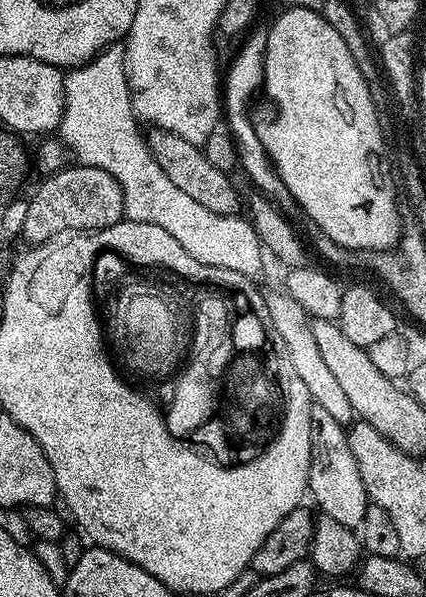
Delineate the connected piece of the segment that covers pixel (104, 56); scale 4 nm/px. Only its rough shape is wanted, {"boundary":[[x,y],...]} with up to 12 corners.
{"boundary":[[124,44],[65,73],[60,140],[115,175],[125,217],[256,278],[251,221],[167,179],[133,116]]}

